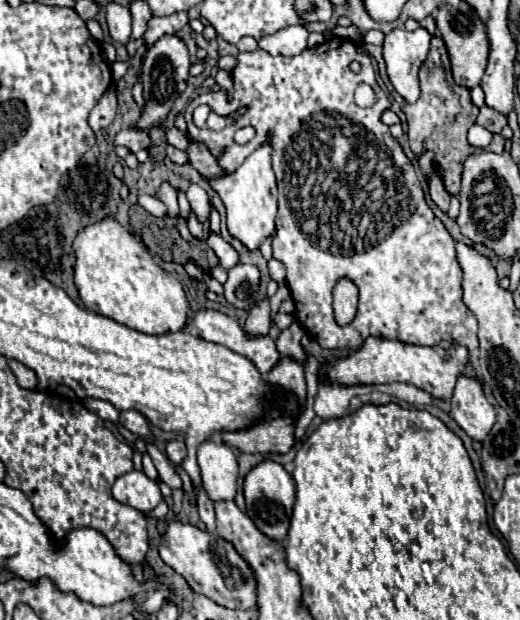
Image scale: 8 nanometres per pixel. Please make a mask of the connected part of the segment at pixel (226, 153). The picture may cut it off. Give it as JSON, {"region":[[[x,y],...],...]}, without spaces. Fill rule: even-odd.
{"region":[[[328,37],[324,43],[294,57],[274,57],[268,51],[258,49],[254,53],[238,53],[236,59],[238,63],[230,71],[234,99],[228,101],[224,91],[202,93],[192,99],[184,111],[188,137],[190,141],[202,143],[218,159],[222,175],[232,175],[242,161],[264,143],[272,145],[272,169],[280,191],[272,249],[274,259],[286,269],[286,285],[296,305],[296,321],[322,349],[354,351],[374,335],[426,347],[448,349],[452,345],[464,345],[470,353],[476,353],[478,323],[462,301],[462,269],[456,259],[454,239],[426,205],[412,163],[404,155],[400,143],[390,135],[388,125],[380,119],[382,113],[390,109],[390,99],[376,83],[370,57],[358,53],[356,45],[348,39]],[[350,61],[358,61],[362,69],[352,73],[348,69]],[[360,83],[370,85],[376,95],[376,103],[368,109],[354,103],[354,91]],[[202,103],[210,105],[210,109],[222,117],[232,115],[238,109],[244,109],[244,113],[222,131],[198,129],[192,123],[192,109]],[[324,111],[334,113],[332,125],[324,125]],[[246,125],[256,129],[256,137],[246,145],[238,145],[234,133]],[[332,153],[338,153],[338,165],[332,159]],[[342,277],[358,287],[358,311],[352,323],[340,327],[332,311],[332,289]]]}

